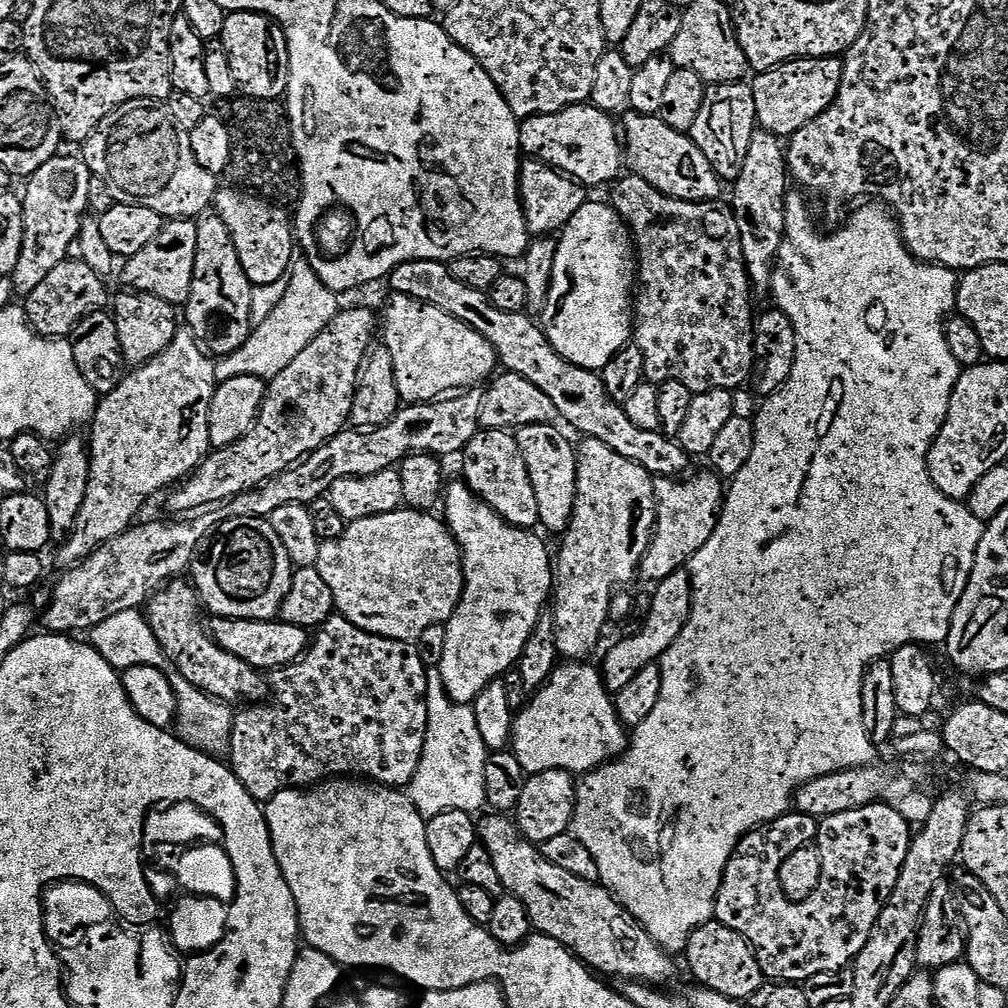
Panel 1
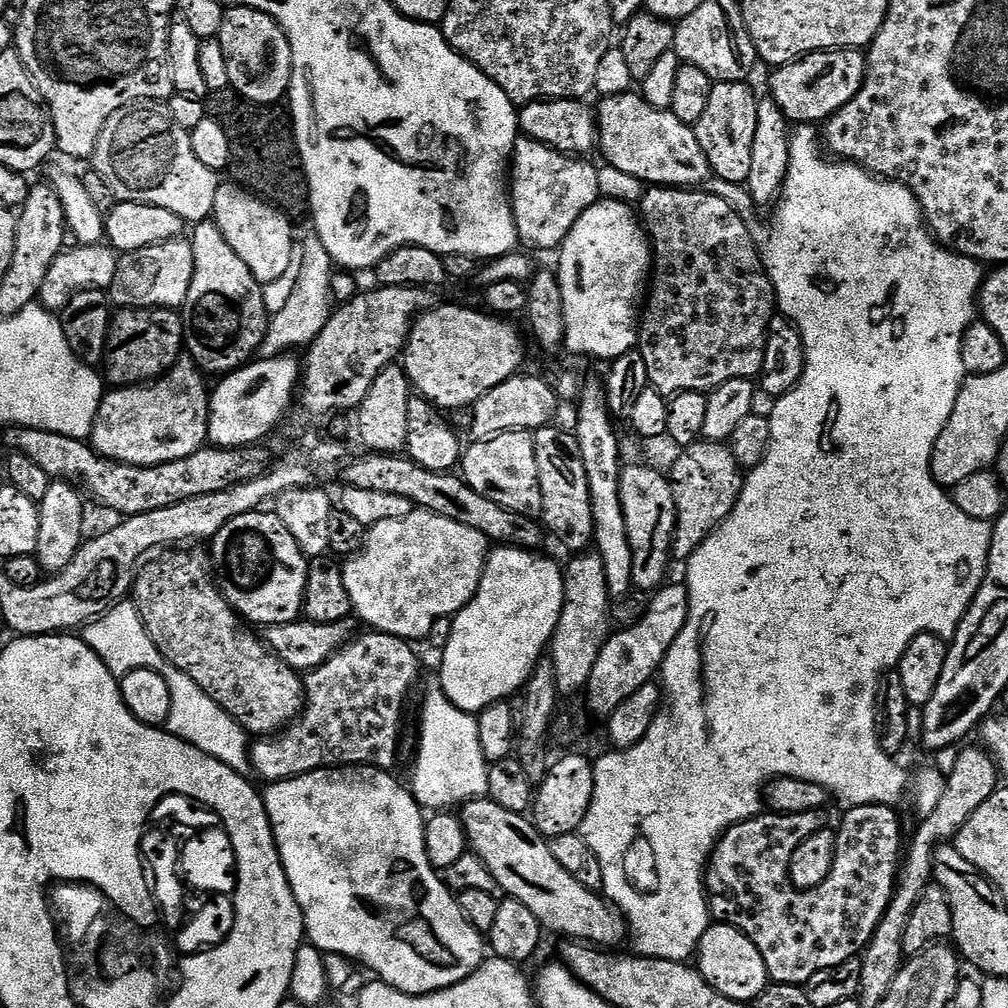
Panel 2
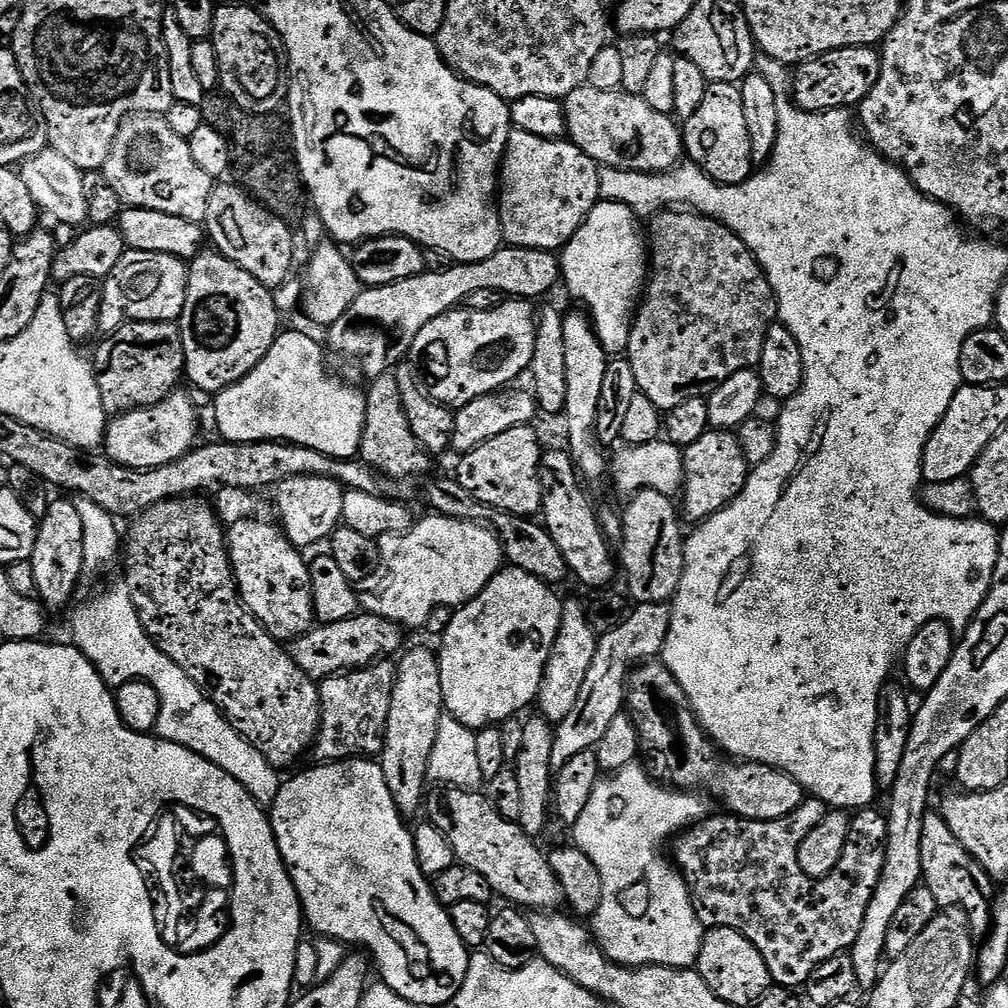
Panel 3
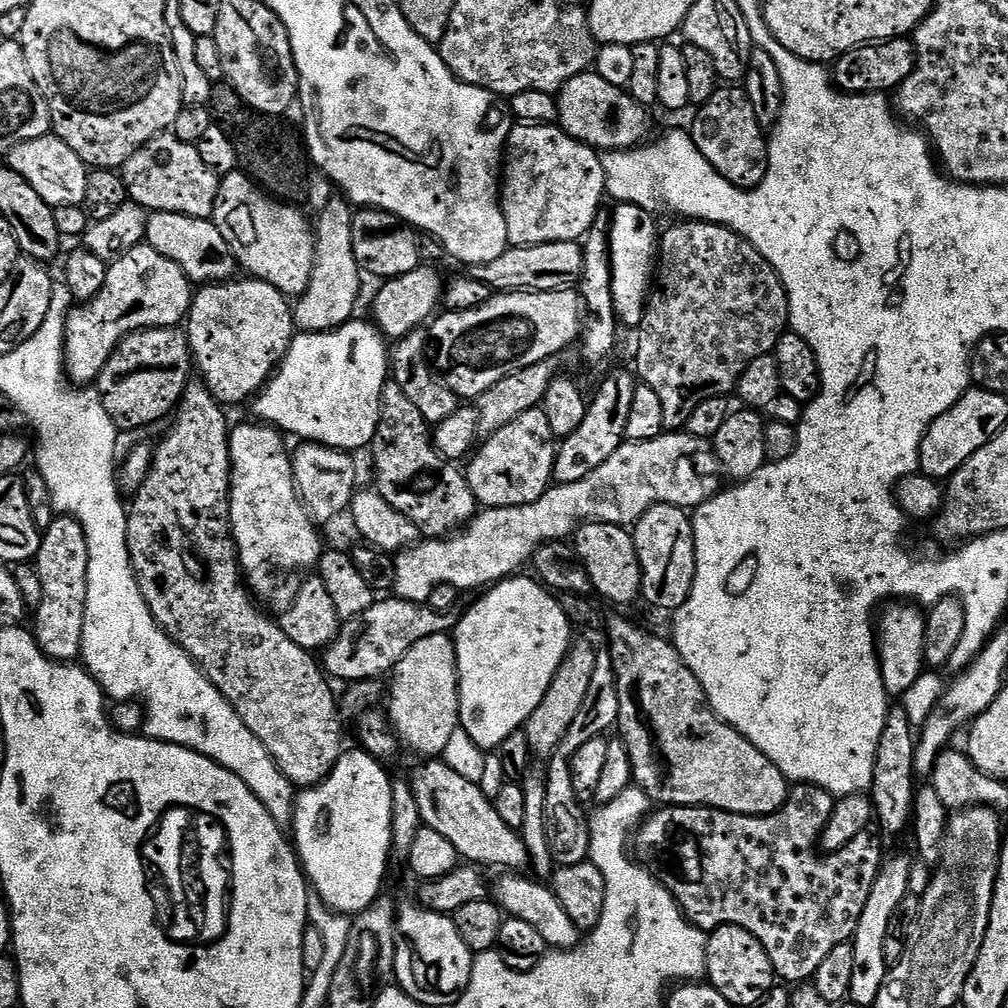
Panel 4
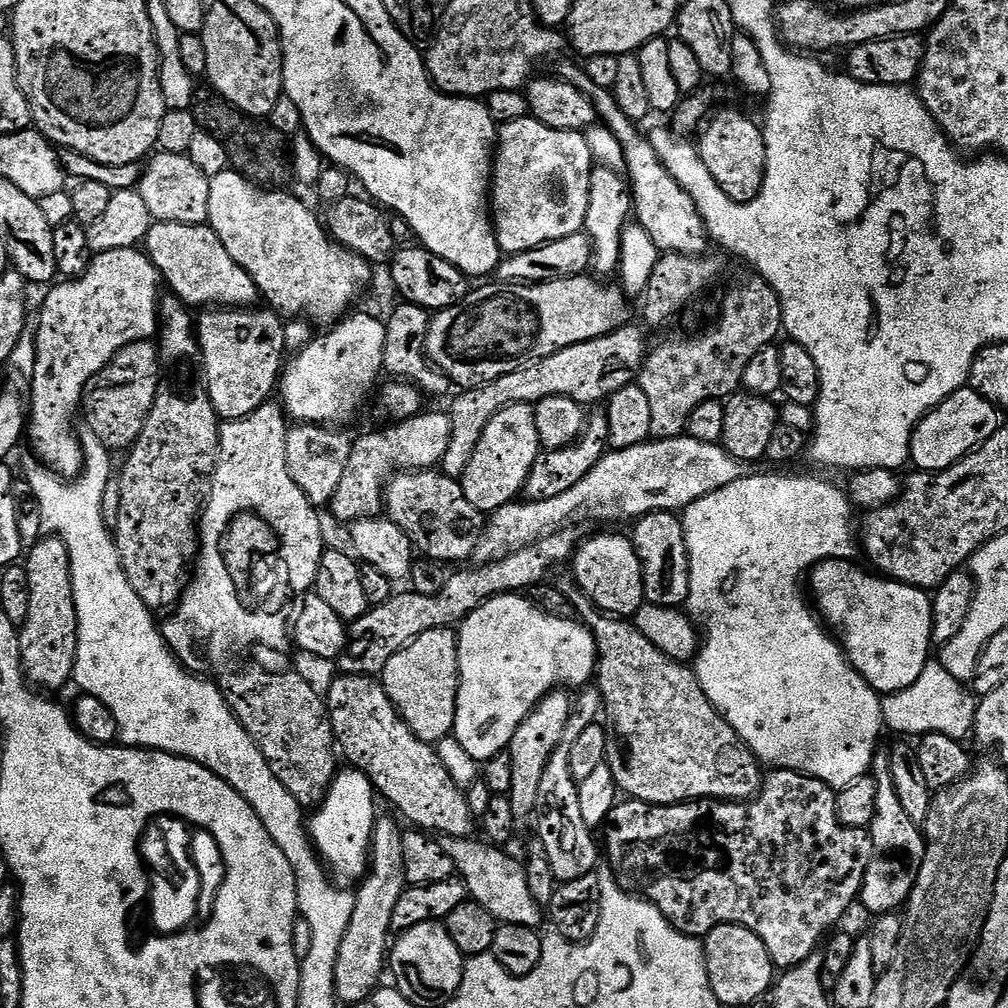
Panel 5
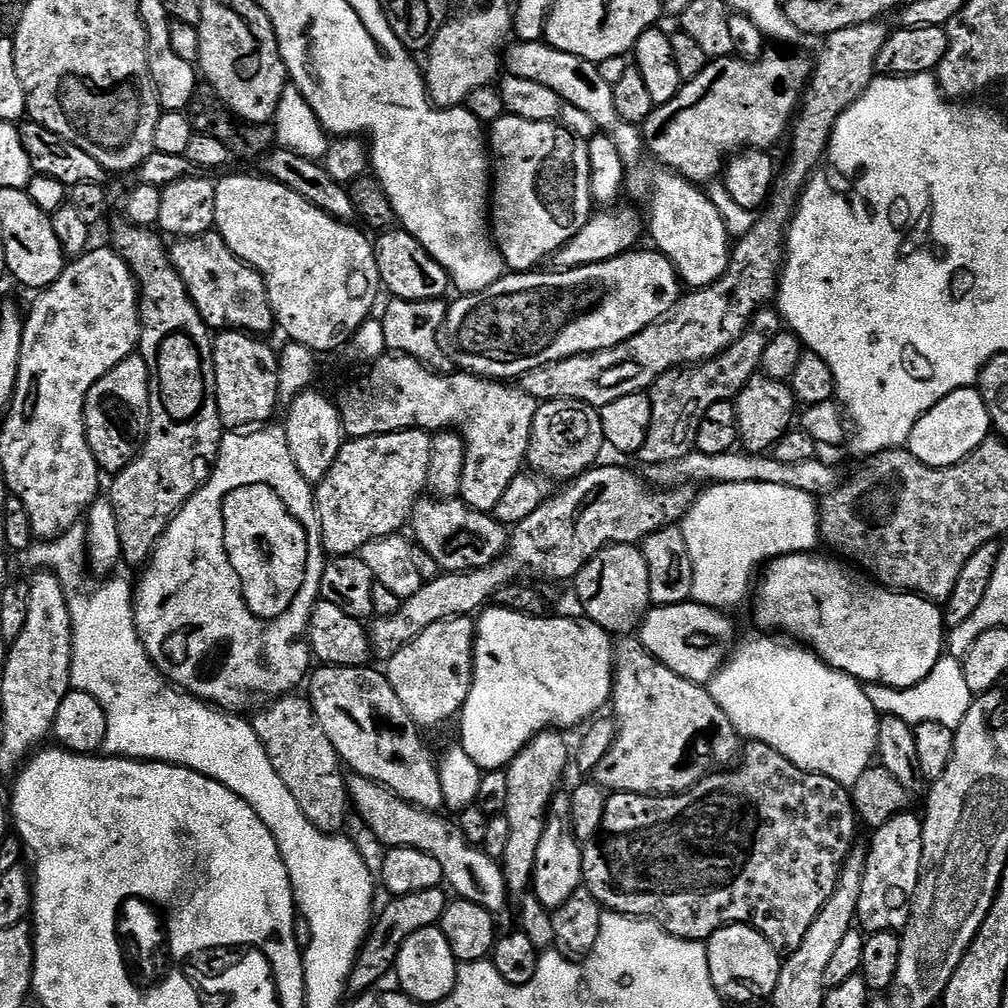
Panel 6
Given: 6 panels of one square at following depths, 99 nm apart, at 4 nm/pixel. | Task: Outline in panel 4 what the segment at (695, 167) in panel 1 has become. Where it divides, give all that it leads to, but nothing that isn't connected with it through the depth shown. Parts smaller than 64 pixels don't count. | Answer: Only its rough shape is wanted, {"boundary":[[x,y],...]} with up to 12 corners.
{"boundary":[[595,70],[556,96],[567,136],[605,152],[649,139],[649,109]]}

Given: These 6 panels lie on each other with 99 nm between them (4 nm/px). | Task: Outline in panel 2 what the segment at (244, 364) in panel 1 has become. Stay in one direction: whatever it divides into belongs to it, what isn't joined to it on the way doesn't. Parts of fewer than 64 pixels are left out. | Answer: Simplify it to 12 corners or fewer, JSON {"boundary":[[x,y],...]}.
{"boundary":[[314,230],[300,268],[285,309],[264,335],[275,358],[311,345],[334,308],[334,265]]}

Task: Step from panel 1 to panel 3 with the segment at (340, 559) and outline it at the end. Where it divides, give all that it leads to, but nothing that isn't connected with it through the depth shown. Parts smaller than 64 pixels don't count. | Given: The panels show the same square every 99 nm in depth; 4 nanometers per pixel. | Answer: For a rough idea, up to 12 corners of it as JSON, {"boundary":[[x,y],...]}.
{"boundary":[[439,514],[379,537],[367,611],[408,630],[506,564],[491,527]]}

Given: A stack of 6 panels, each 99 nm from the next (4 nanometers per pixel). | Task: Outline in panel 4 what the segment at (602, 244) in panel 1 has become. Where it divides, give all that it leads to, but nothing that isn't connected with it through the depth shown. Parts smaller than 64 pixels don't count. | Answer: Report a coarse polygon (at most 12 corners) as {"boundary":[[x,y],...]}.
{"boundary":[[610,216],[616,319],[639,329],[658,260],[657,217]]}

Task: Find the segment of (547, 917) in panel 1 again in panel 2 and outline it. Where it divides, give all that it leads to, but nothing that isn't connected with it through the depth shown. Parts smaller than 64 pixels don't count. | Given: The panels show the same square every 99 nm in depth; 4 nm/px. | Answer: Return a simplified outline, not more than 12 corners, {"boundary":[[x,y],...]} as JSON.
{"boundary":[[458,812],[471,855],[541,929],[601,950],[626,926],[527,815]]}

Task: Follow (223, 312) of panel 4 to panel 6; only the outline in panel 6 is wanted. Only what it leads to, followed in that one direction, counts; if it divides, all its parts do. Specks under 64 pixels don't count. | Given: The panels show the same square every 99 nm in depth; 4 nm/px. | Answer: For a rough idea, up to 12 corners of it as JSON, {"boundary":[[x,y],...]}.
{"boundary":[[224,330],[212,361],[220,421],[264,426],[280,404],[278,356]]}

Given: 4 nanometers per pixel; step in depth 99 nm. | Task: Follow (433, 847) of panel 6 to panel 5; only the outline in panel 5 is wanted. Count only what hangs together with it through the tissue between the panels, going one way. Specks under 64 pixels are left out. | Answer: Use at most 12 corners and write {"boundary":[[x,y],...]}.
{"boundary":[[476,838],[442,843],[469,897],[497,922],[539,925],[525,867]]}

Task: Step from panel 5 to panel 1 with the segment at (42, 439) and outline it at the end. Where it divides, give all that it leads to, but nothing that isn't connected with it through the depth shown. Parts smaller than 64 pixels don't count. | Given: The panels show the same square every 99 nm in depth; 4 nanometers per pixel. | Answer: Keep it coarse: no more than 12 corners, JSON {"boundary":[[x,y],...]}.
{"boundary":[[168,220],[124,264],[125,289],[187,305],[197,221]]}

